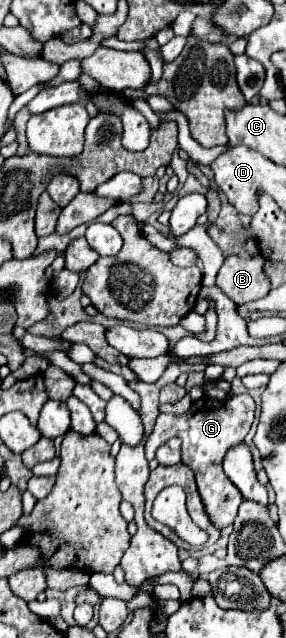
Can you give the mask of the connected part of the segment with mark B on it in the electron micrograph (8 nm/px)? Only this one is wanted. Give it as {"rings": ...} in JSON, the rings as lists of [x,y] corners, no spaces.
{"rings":[[[225,257],[225,263],[217,273],[217,287],[237,305],[265,297],[269,293],[269,279],[263,271],[261,257]]]}

